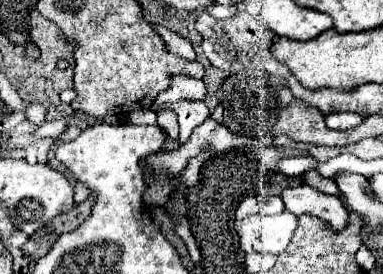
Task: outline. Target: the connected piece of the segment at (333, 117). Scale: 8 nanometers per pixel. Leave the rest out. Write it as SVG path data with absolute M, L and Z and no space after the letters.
M333 112L329 116L325 116L325 124L331 130L347 130L347 128L355 128L363 122L361 114L355 112Z

